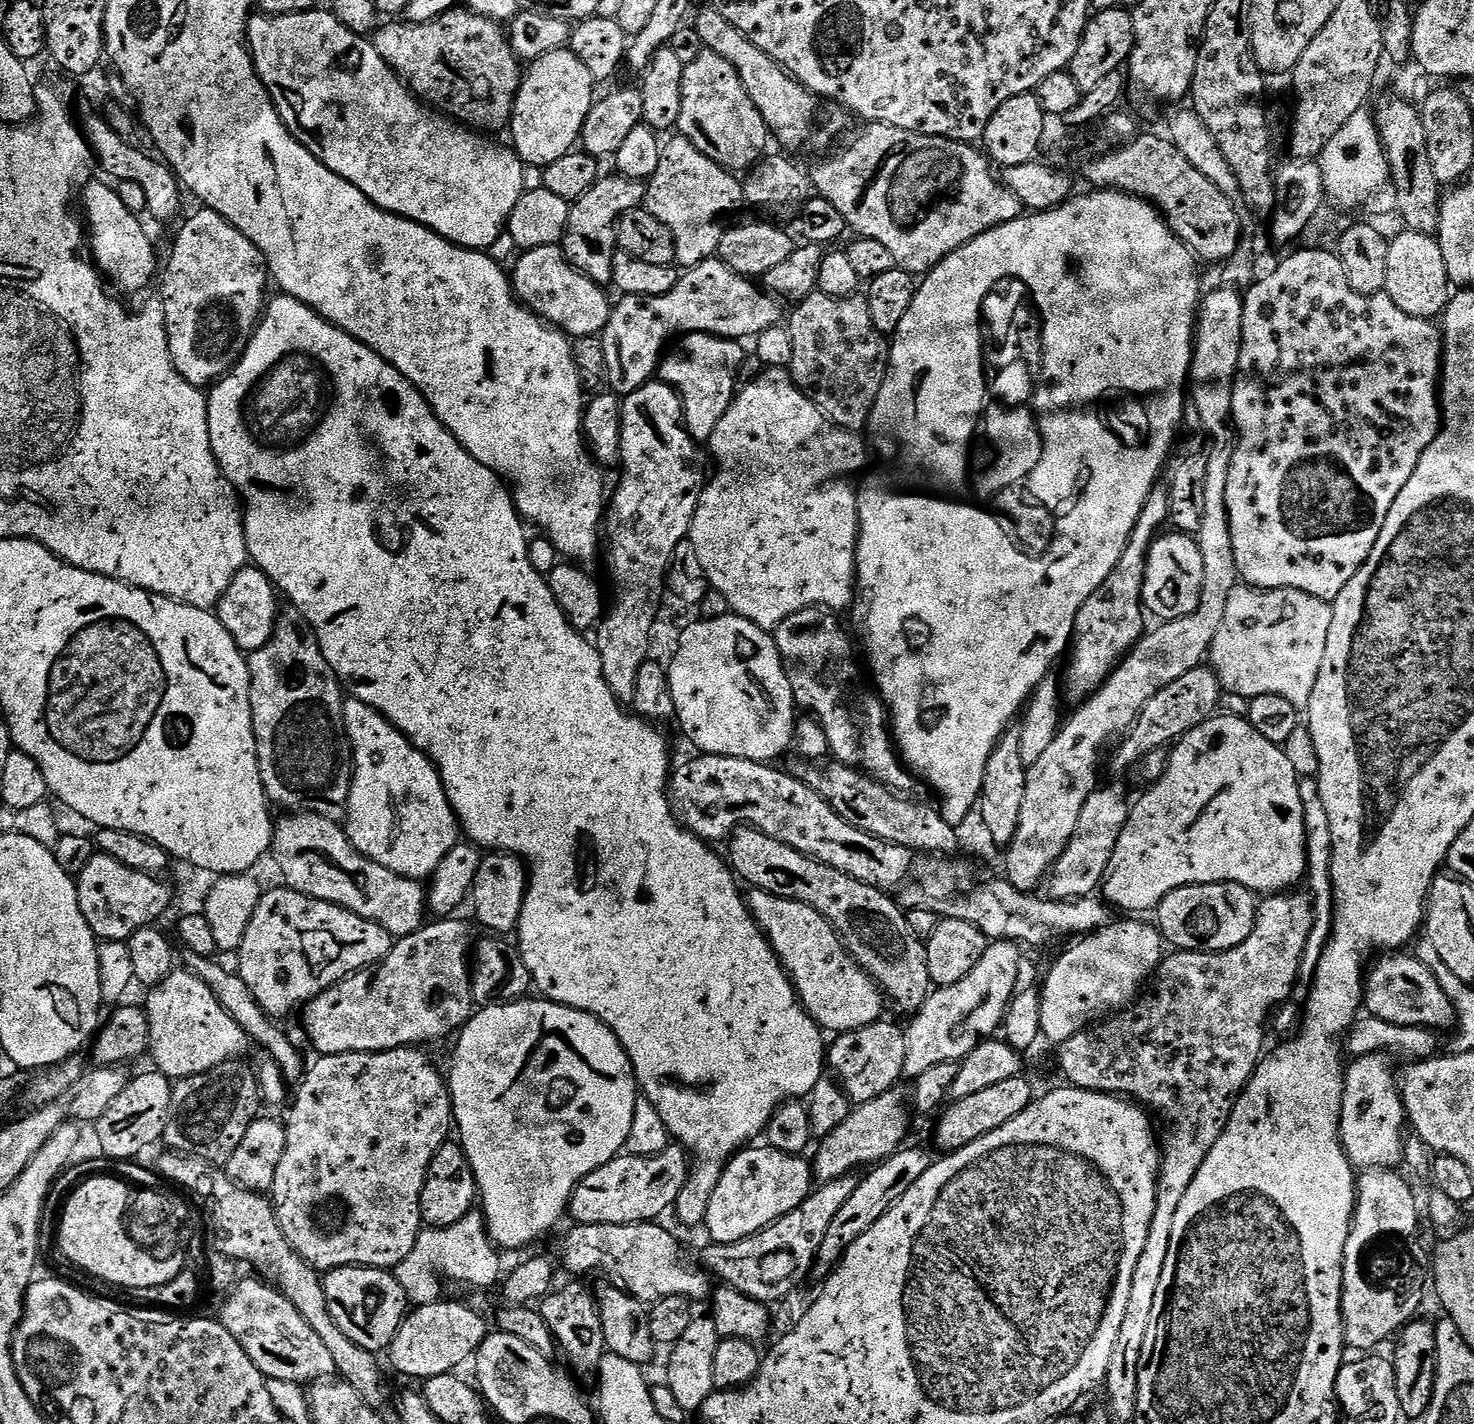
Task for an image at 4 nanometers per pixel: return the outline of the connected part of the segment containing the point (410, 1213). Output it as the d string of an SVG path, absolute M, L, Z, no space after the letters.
M416 1046L391 1048L388 1052L347 1052L337 1056L320 1056L317 1064L307 1069L303 1080L299 1081L296 1092L296 1105L292 1108L292 1121L287 1121L288 1138L286 1154L278 1164L278 1174L274 1174L274 1186L270 1190L270 1199L276 1206L276 1217L294 1246L296 1253L307 1264L317 1270L333 1268L383 1268L395 1270L398 1262L414 1250L414 1242L420 1237L422 1221L420 1218L420 1199L424 1183L428 1177L428 1167L438 1154L438 1150L449 1139L448 1131L454 1128L452 1115L452 1095L442 1072L439 1072Z

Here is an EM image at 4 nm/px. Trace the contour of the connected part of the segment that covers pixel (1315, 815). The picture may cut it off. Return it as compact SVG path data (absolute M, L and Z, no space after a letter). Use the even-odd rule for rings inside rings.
M1301 777L1299 793L1302 799L1304 816L1304 836L1305 848L1307 850L1308 883L1310 882L1310 895L1313 902L1313 912L1315 921L1312 924L1310 938L1307 939L1306 950L1303 954L1302 966L1300 967L1300 977L1303 981L1310 982L1316 976L1318 962L1321 954L1328 943L1332 932L1332 920L1335 916L1335 904L1333 902L1332 890L1332 842L1333 836L1330 834L1330 820L1326 815L1326 806L1322 803L1321 791L1315 777Z

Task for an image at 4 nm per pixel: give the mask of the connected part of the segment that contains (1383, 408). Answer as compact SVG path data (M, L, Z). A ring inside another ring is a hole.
M1304 248L1286 257L1269 276L1263 276L1243 293L1242 350L1233 386L1231 423L1236 437L1226 481L1226 510L1230 514L1234 562L1245 585L1253 588L1293 588L1319 600L1334 602L1350 578L1358 574L1370 550L1374 550L1374 542L1378 542L1378 534L1382 534L1382 526L1386 526L1394 498L1402 494L1402 486L1410 482L1410 474L1414 474L1422 454L1440 433L1442 413L1438 389L1444 363L1444 338L1433 321L1414 318L1406 314L1406 310L1398 310L1384 292L1363 296L1354 291L1346 282L1346 266L1342 266L1335 251Z

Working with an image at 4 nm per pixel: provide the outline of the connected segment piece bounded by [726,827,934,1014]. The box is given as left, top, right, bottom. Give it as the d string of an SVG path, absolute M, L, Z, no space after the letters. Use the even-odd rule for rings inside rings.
M737 828L726 847L726 859L745 885L752 884L748 886L755 891L790 898L818 910L834 926L849 955L880 985L891 1007L893 1004L907 1014L920 1011L934 988L927 966L927 947L910 930L905 909L900 909L887 891L866 886L866 882L858 882L842 874L842 870L834 870L834 866L826 866L757 828Z

